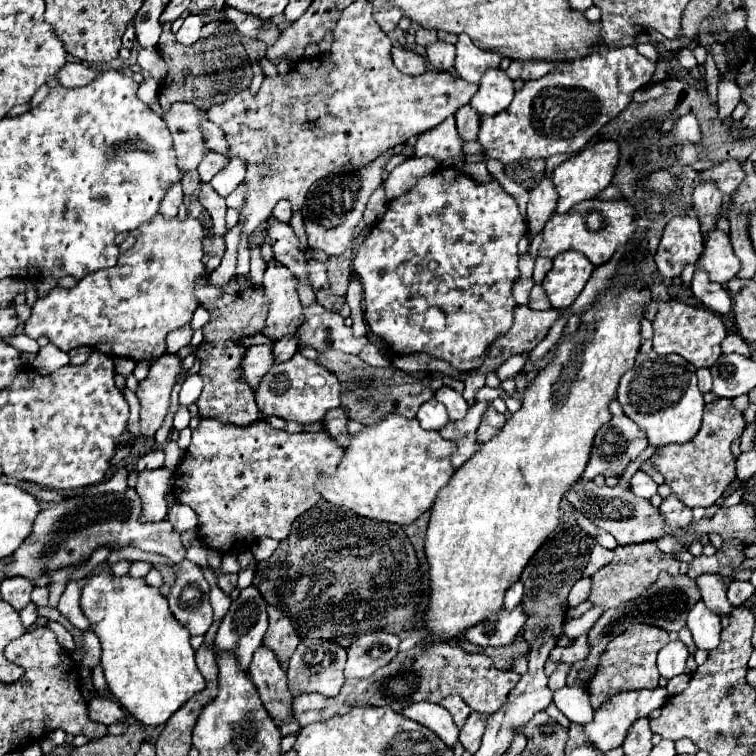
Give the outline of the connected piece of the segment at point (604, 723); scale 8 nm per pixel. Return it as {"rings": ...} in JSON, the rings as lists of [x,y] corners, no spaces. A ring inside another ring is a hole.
{"rings":[[[654,688],[654,690],[630,690],[630,692],[620,692],[614,694],[612,698],[608,698],[596,712],[594,712],[594,720],[590,724],[584,726],[586,736],[594,742],[594,746],[602,752],[608,752],[612,748],[622,746],[624,738],[628,736],[630,726],[640,720],[640,718],[648,718],[652,710],[662,708],[668,700],[668,692],[666,688]]]}

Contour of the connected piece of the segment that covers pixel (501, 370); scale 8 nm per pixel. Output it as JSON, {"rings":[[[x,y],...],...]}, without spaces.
{"rings":[[[526,353],[522,355],[515,355],[506,360],[506,362],[504,362],[504,364],[502,364],[496,371],[496,375],[499,380],[503,382],[504,380],[513,378],[519,374],[528,357],[529,355]]]}

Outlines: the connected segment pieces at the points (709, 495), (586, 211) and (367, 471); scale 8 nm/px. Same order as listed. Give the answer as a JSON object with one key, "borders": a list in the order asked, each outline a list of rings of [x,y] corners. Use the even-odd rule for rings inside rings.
{"borders":[[[[718,400],[706,406],[700,432],[686,444],[662,446],[650,460],[662,472],[672,494],[678,496],[688,508],[708,508],[724,494],[728,484],[736,478],[736,458],[730,450],[732,442],[744,432],[744,416],[732,406],[730,400]]],[[[626,198],[614,200],[584,200],[572,208],[568,214],[554,214],[552,220],[544,226],[544,238],[538,248],[538,256],[554,258],[566,250],[578,250],[586,254],[586,258],[600,266],[612,258],[618,246],[624,246],[632,234],[636,232],[634,224],[634,206]]],[[[392,414],[386,416],[380,424],[366,426],[360,434],[354,434],[350,446],[346,448],[344,460],[338,466],[338,472],[334,476],[320,476],[316,488],[320,488],[320,494],[334,506],[346,506],[358,516],[366,516],[372,520],[406,526],[432,508],[438,490],[446,486],[452,478],[454,468],[450,456],[454,454],[454,450],[456,444],[452,444],[452,440],[444,440],[436,430],[424,430],[416,418],[408,420],[404,416]]]]}

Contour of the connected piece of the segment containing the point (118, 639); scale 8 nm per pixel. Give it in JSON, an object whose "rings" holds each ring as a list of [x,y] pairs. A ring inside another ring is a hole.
{"rings":[[[110,568],[92,576],[82,588],[80,606],[84,616],[90,620],[92,630],[102,644],[102,668],[110,692],[118,702],[144,726],[162,726],[168,718],[182,708],[196,692],[206,688],[206,680],[194,662],[194,648],[190,646],[190,632],[184,628],[168,610],[168,600],[160,594],[158,588],[152,588],[144,578],[112,576]]]}

